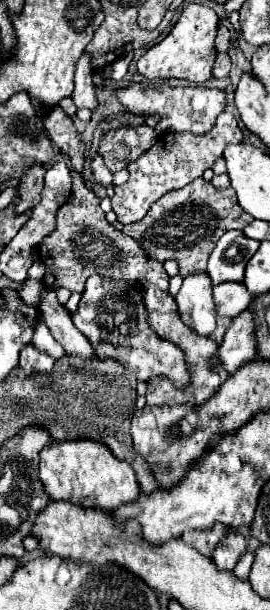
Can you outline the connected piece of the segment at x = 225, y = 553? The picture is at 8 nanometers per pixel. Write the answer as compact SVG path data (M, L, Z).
M228 530L226 536L216 546L212 560L218 566L218 570L232 570L236 560L244 554L244 550L246 550L246 538L234 530Z

